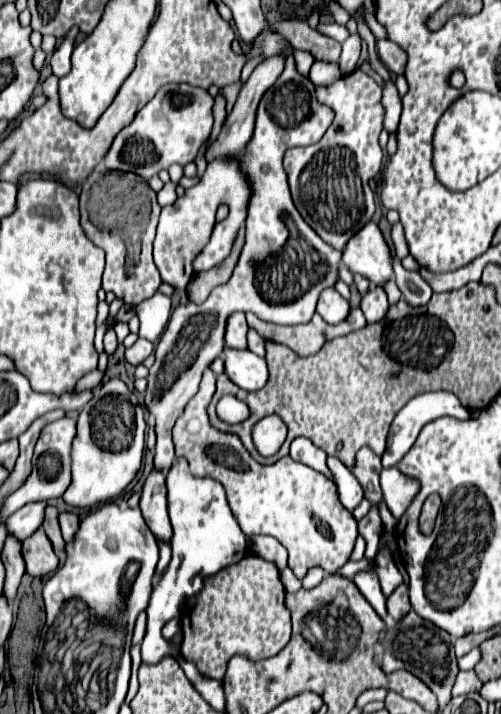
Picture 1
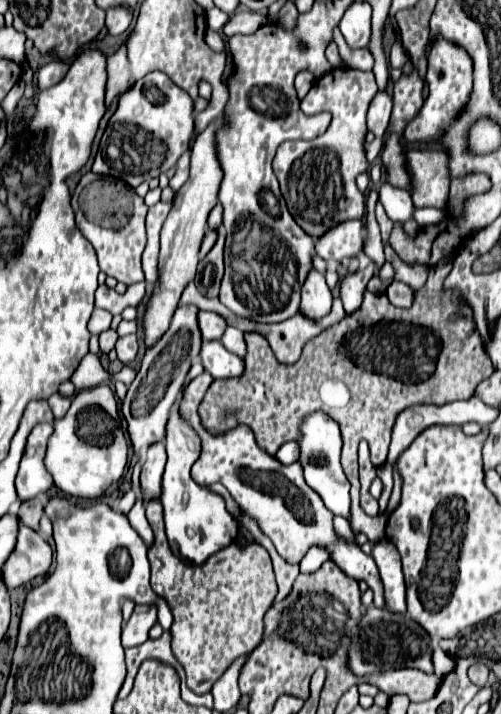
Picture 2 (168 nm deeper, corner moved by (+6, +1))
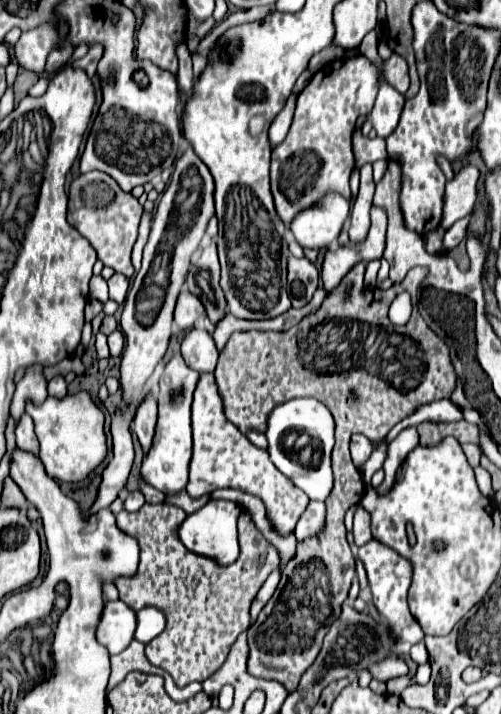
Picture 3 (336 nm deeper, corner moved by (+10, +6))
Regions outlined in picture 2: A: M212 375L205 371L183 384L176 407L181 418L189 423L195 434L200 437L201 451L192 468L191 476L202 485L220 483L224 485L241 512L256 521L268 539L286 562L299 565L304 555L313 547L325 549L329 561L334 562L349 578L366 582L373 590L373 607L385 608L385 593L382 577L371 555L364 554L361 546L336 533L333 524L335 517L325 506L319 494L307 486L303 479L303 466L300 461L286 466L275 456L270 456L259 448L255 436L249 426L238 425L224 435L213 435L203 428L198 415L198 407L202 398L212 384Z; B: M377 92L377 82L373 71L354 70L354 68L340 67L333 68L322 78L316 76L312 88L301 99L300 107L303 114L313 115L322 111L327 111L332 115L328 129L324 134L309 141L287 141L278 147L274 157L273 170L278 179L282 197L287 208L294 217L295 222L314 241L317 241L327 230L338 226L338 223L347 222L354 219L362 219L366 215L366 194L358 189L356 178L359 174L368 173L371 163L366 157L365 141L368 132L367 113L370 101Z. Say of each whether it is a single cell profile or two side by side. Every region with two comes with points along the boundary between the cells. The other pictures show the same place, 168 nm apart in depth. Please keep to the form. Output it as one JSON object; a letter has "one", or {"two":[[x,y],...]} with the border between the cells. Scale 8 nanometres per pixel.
{"A":"one","B":"one"}

